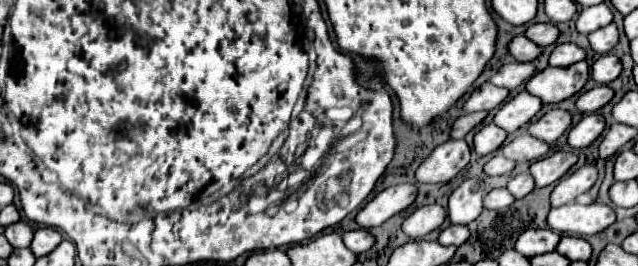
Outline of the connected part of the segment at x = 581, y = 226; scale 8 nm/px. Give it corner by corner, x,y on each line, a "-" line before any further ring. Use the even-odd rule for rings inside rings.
600,192
598,203
590,205
568,203
558,209
552,209
548,215
548,225
552,231
566,235
580,235
580,237
596,235
616,221
616,213
612,211
610,205
612,202
608,192

